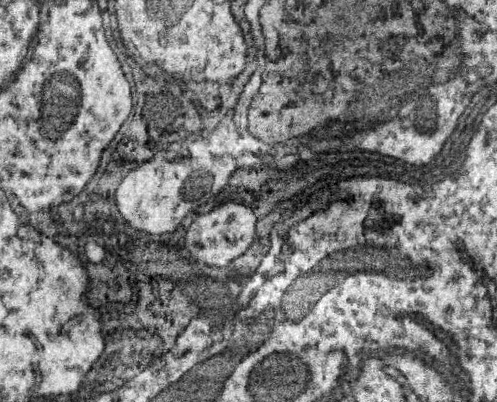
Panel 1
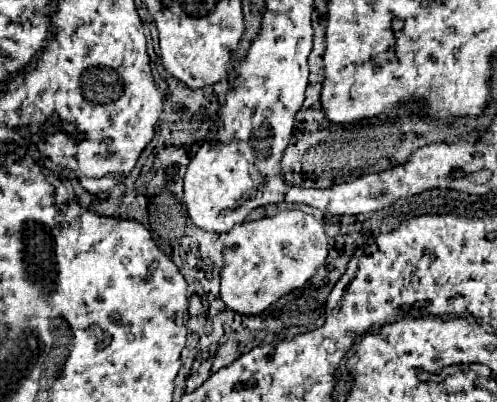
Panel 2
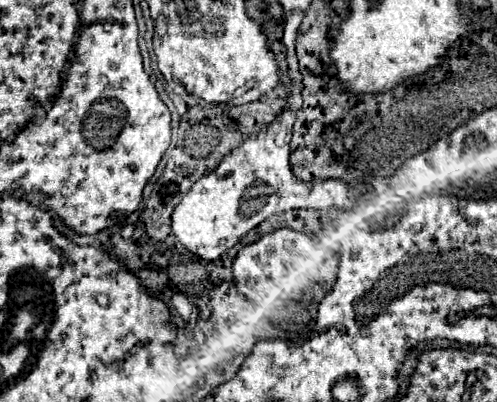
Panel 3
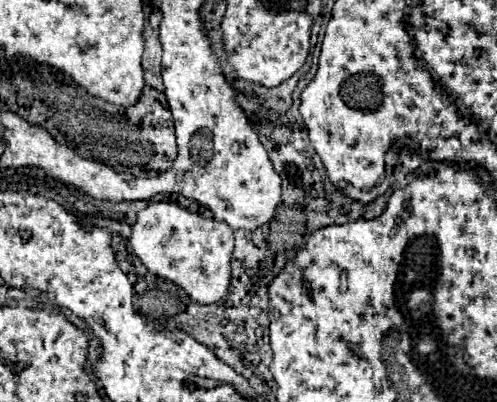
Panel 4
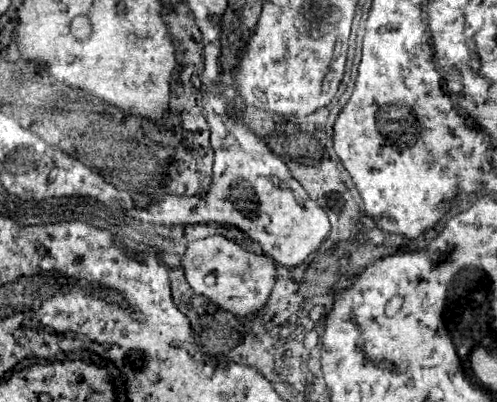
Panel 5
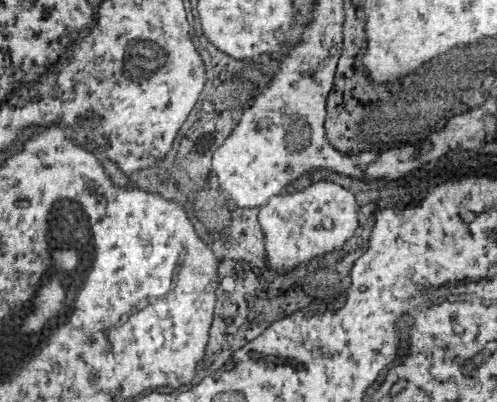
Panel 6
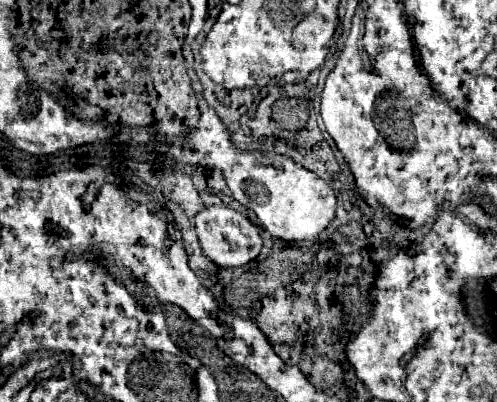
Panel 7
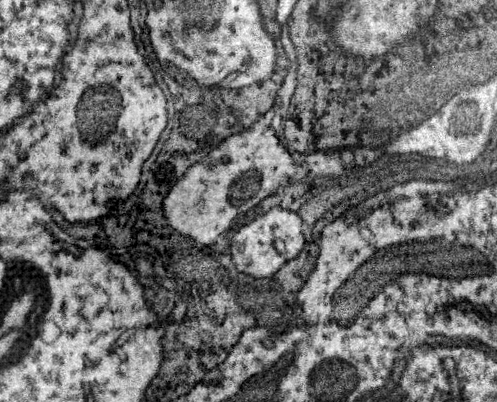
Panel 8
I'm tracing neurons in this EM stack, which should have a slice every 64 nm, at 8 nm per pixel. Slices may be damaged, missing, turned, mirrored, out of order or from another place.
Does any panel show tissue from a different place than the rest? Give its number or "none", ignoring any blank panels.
none

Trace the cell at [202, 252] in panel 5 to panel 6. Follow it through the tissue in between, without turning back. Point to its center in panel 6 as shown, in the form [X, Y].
[300, 227]

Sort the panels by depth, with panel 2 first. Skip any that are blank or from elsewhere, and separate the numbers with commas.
2, 4, 6, 5, 3, 8, 1, 7

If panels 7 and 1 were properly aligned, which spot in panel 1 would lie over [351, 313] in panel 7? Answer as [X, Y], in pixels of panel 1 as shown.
[93, 306]

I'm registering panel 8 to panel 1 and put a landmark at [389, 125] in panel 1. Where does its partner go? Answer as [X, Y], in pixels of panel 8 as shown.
[428, 120]

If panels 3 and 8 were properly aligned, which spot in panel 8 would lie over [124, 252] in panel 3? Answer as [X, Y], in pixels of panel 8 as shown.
[120, 236]

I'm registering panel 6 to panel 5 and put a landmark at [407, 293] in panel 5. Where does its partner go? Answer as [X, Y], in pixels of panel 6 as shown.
[129, 232]

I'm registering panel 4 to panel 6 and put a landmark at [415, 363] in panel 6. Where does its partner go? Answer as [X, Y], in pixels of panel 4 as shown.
[66, 375]

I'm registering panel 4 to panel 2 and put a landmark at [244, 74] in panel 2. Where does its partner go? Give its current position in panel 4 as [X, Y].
[223, 70]

